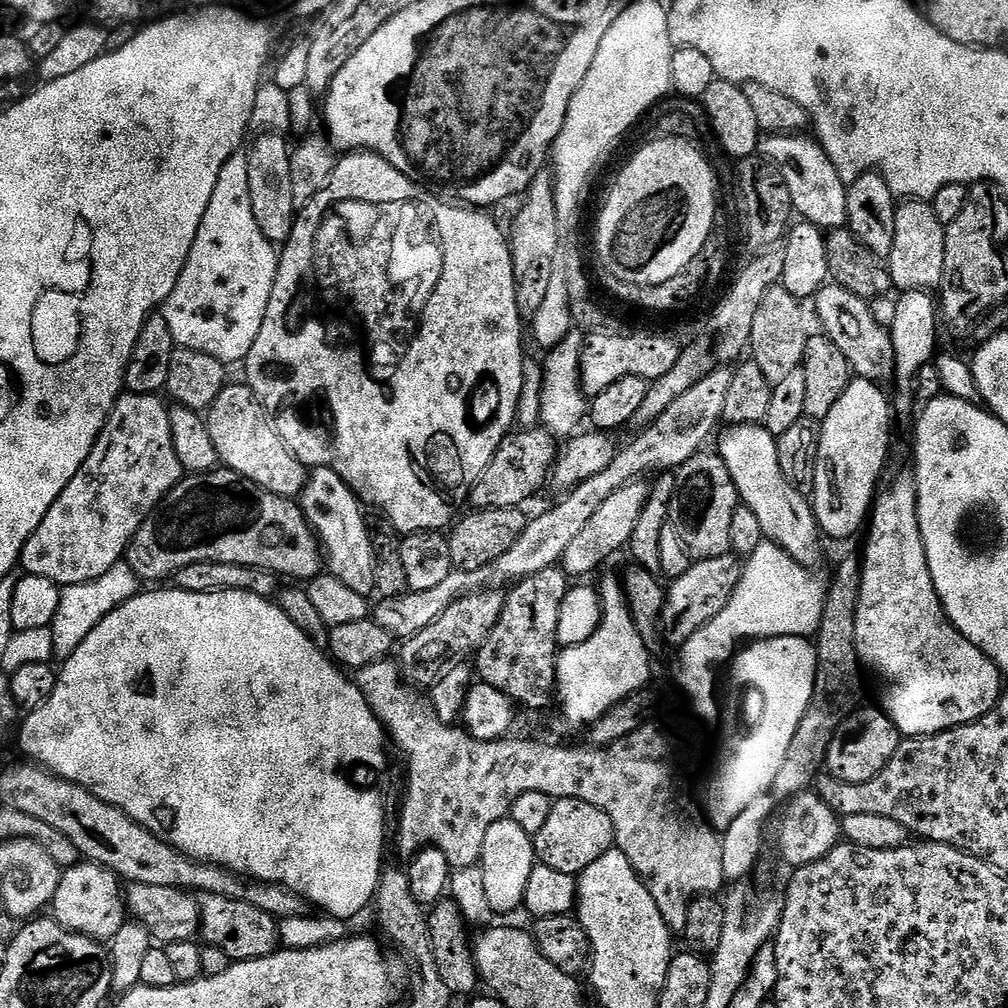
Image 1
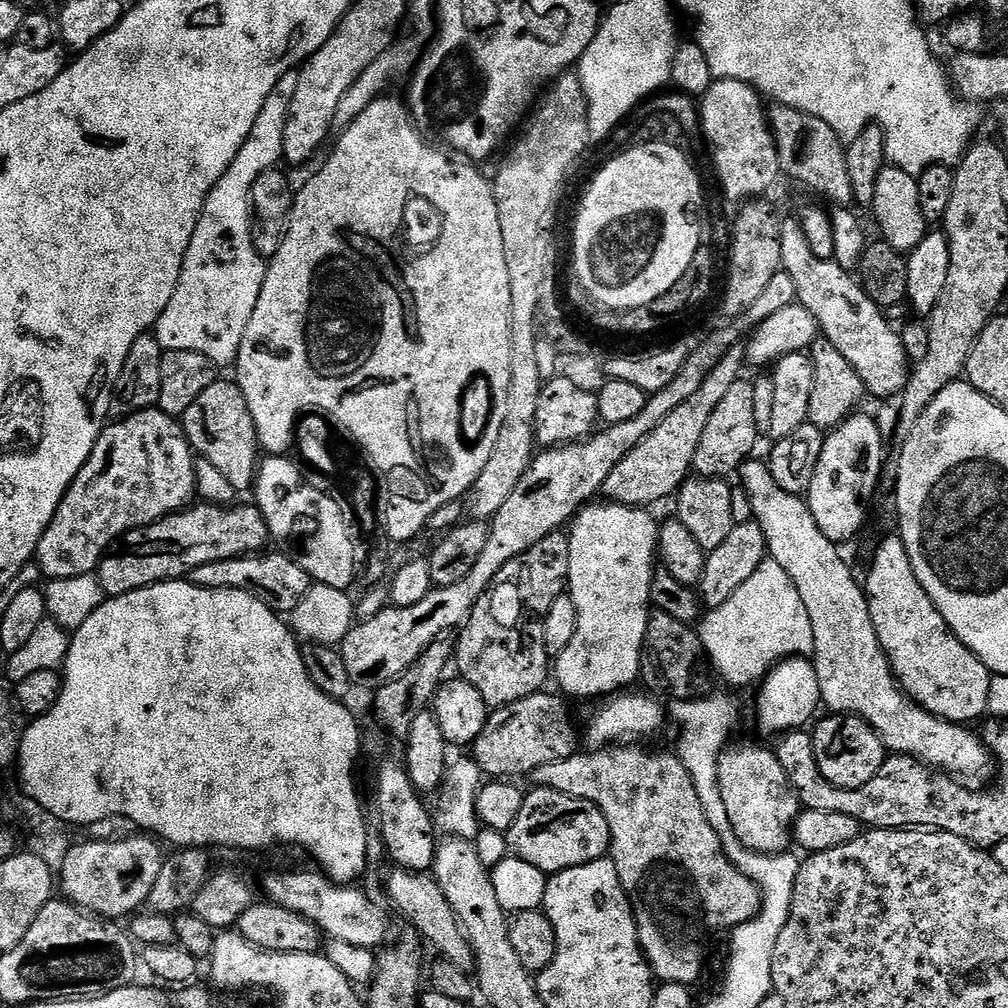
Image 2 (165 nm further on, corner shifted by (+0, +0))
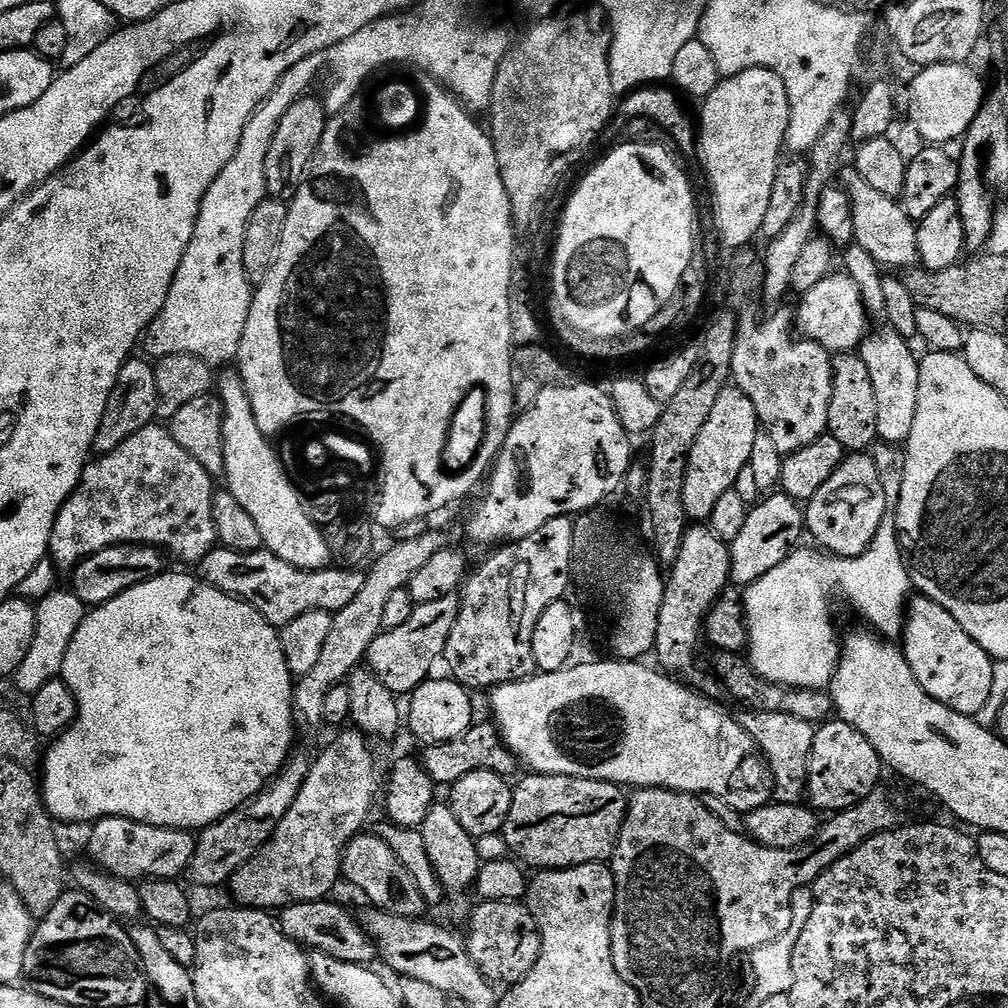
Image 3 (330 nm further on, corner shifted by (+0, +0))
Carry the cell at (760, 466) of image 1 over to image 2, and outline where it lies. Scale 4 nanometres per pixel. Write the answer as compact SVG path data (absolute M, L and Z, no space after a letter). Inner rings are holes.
M750 458L744 463L740 469L738 476L742 478L742 487L750 494L752 515L755 520L760 523L766 540L768 542L768 554L771 559L778 562L778 566L782 566L782 570L786 570L786 574L790 574L790 582L794 582L794 586L798 586L798 594L802 594L802 602L806 605L806 614L810 614L810 626L814 626L814 665L817 670L818 682L821 683L821 698L823 707L832 714L847 714L850 716L860 716L869 724L880 736L880 740L884 743L885 749L889 753L899 754L902 756L914 756L924 761L925 764L931 764L933 768L939 768L949 774L955 774L960 778L968 778L964 776L980 776L988 768L988 760L990 761L990 753L988 747L984 745L983 739L979 735L976 736L971 732L971 727L963 724L954 724L950 720L943 720L934 714L930 714L924 708L920 707L915 700L909 698L904 689L900 687L899 680L896 679L895 673L892 672L892 663L888 661L888 656L884 653L882 642L878 640L878 630L874 628L874 622L870 616L870 606L868 605L868 595L864 593L861 581L856 581L856 576L852 573L852 568L846 561L840 557L841 549L830 539L826 538L826 534L822 534L822 530L818 530L818 522L814 522L814 514L810 514L807 503L801 497L794 494L786 494L786 490L782 490L782 486L778 486L778 482L774 482L774 474L770 474L767 463L763 459Z

